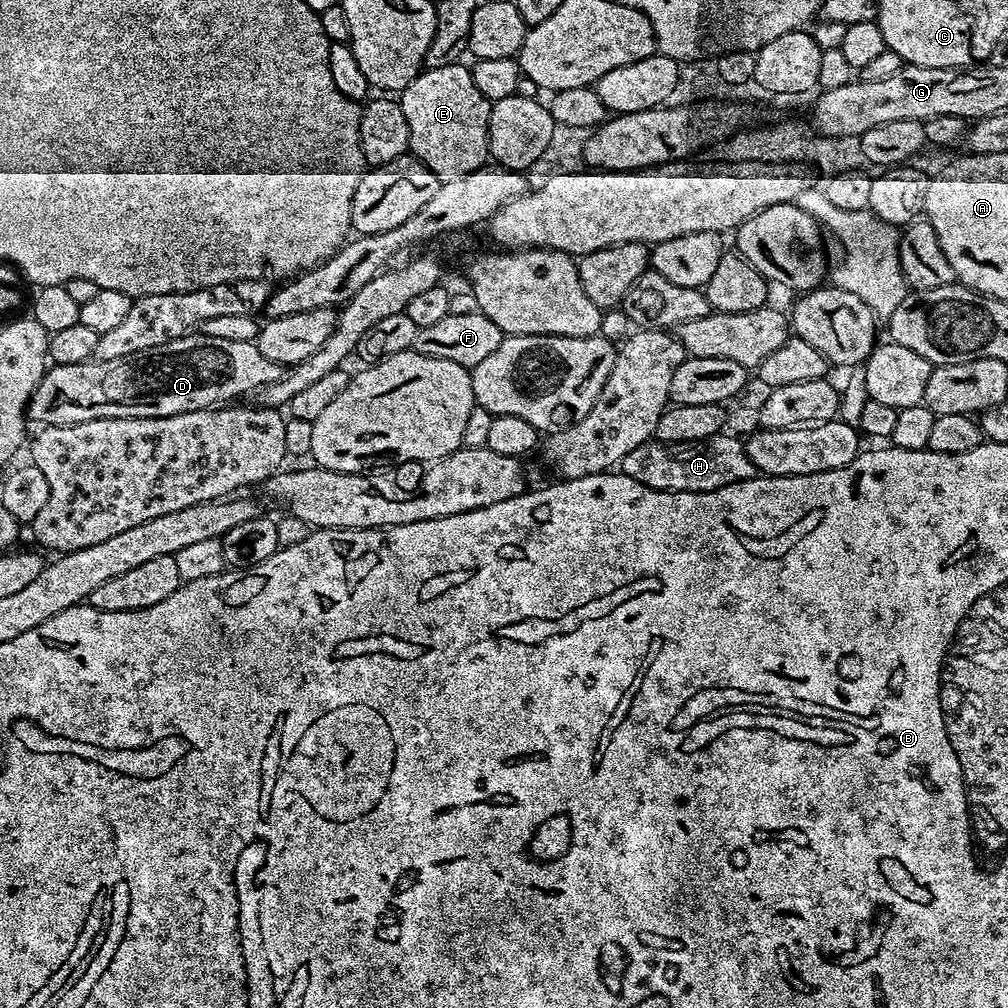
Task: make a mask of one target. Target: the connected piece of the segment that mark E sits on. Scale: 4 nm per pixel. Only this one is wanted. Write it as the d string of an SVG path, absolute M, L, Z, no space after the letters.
M457 62L438 66L437 68L424 68L406 86L398 96L402 106L402 114L406 114L406 126L410 126L410 142L408 143L411 155L419 163L425 164L429 170L439 176L441 181L462 178L474 170L485 167L488 155L488 123L490 122L489 100L474 86L472 69L467 63Z

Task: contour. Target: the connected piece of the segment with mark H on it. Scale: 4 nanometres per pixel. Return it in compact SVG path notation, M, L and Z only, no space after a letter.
M721 434L711 436L698 442L686 442L685 444L661 444L659 442L649 442L642 446L634 446L626 458L622 458L618 468L621 473L638 482L642 486L653 488L659 492L709 492L718 490L722 486L730 486L739 480L749 480L758 475L754 462L750 460L750 454L746 454L744 449L744 440Z

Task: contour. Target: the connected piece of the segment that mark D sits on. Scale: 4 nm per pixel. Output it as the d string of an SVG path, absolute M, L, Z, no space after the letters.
M189 334L178 338L174 342L166 342L162 346L154 346L150 350L142 350L138 354L130 354L126 358L114 358L113 360L97 360L95 358L87 364L75 364L74 366L52 366L45 371L44 377L38 382L32 397L28 399L26 416L29 421L37 420L37 425L50 424L77 424L78 422L90 422L102 418L162 418L174 414L186 414L190 410L202 410L227 405L235 396L244 396L247 392L259 393L266 386L278 382L285 374L285 365L278 362L270 362L270 358L262 355L262 350L251 340L231 340L228 336L200 336L201 334Z

